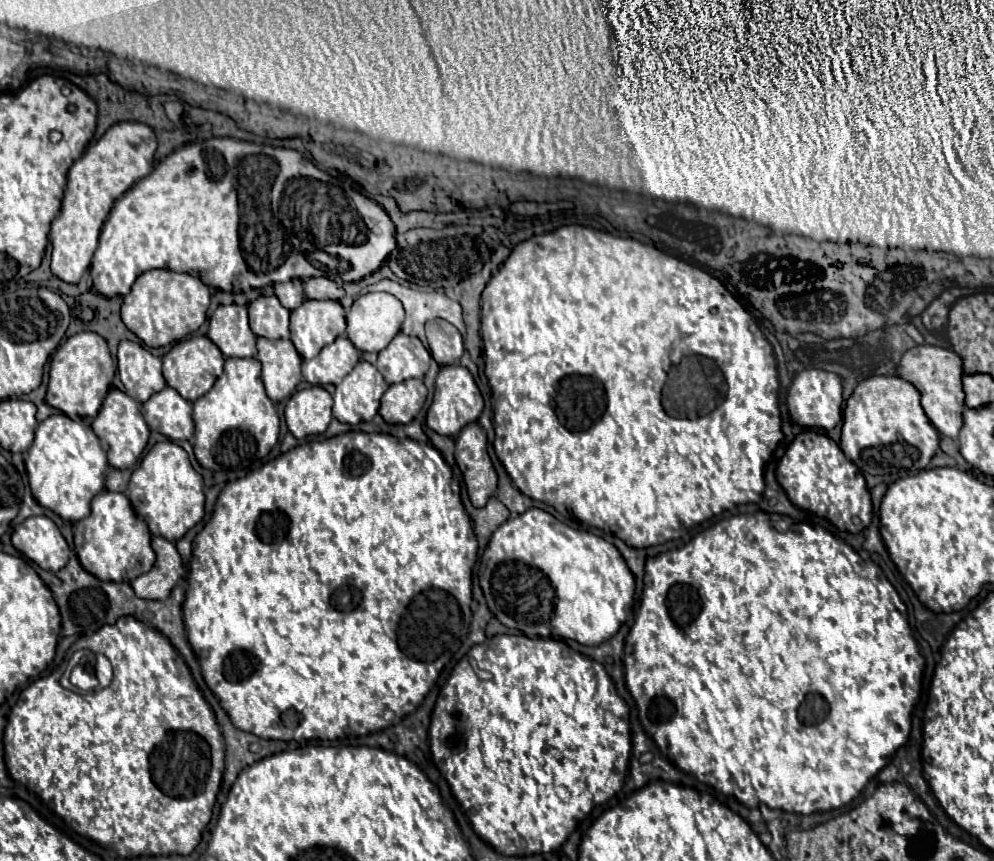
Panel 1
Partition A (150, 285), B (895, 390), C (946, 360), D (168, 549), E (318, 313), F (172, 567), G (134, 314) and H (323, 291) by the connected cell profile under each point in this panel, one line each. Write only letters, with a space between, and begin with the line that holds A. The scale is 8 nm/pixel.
A G
B
C
D F
E
H

